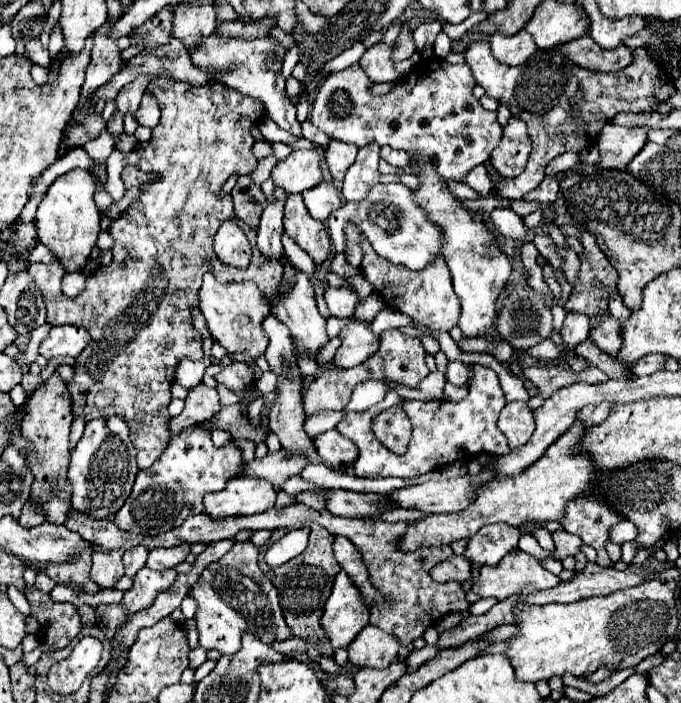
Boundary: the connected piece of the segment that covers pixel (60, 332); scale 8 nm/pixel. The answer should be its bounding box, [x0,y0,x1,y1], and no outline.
[40,325,90,359]

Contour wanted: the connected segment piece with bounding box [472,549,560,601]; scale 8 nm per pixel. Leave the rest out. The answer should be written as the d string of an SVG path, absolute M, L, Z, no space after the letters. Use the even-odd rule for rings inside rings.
M518 549L518 551L508 553L502 559L502 563L498 563L494 567L490 567L490 565L480 567L480 577L478 577L478 581L474 583L472 589L474 589L474 593L478 597L496 597L498 601L502 601L502 599L506 599L506 597L510 597L514 593L524 593L526 595L526 593L536 591L536 589L556 587L558 583L560 583L560 579L556 575L552 575L550 571L546 571L542 567L542 561L538 557L528 555L528 553L524 553L524 551Z

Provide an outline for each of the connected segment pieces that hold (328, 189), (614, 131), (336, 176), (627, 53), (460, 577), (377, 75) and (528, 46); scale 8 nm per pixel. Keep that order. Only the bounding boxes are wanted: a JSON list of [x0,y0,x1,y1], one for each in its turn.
[[302,181,342,221],[596,123,646,169],[326,141,358,185],[560,35,634,73],[430,555,470,583],[360,41,422,83],[490,31,536,65]]

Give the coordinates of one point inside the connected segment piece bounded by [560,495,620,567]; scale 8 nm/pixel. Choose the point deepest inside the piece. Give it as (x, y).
(589, 517)

